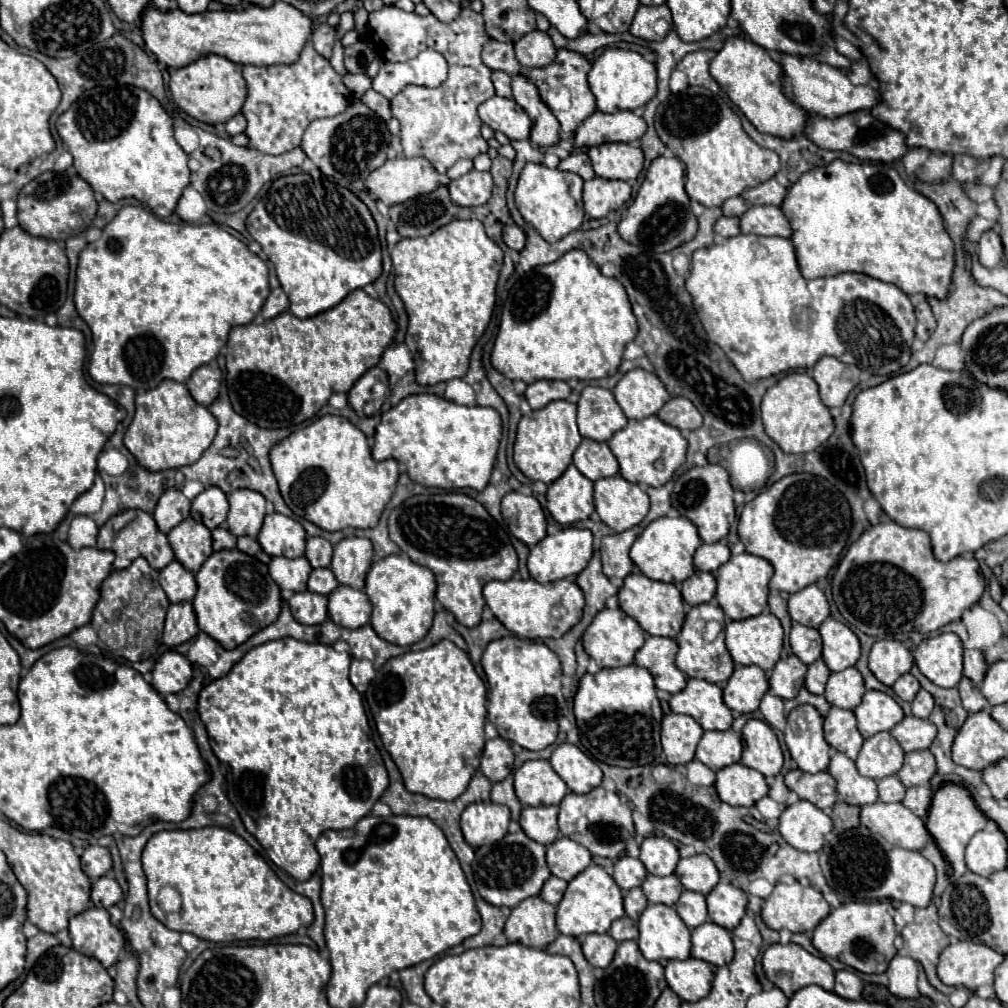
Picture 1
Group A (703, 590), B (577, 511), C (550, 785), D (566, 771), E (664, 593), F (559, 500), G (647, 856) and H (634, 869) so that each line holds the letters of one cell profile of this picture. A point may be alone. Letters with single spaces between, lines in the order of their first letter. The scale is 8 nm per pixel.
A
B F
C
D
E
G
H

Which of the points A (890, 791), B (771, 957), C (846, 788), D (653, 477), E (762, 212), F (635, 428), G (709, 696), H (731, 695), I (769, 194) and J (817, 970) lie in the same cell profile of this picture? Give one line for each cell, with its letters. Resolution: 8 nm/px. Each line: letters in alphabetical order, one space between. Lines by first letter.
A
B J
C
D F
E
G
H
I

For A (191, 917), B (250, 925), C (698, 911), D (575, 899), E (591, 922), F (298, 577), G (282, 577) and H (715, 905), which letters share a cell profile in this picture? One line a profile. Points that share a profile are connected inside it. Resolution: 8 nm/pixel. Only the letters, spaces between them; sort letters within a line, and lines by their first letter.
A B
C
D E
F G
H

